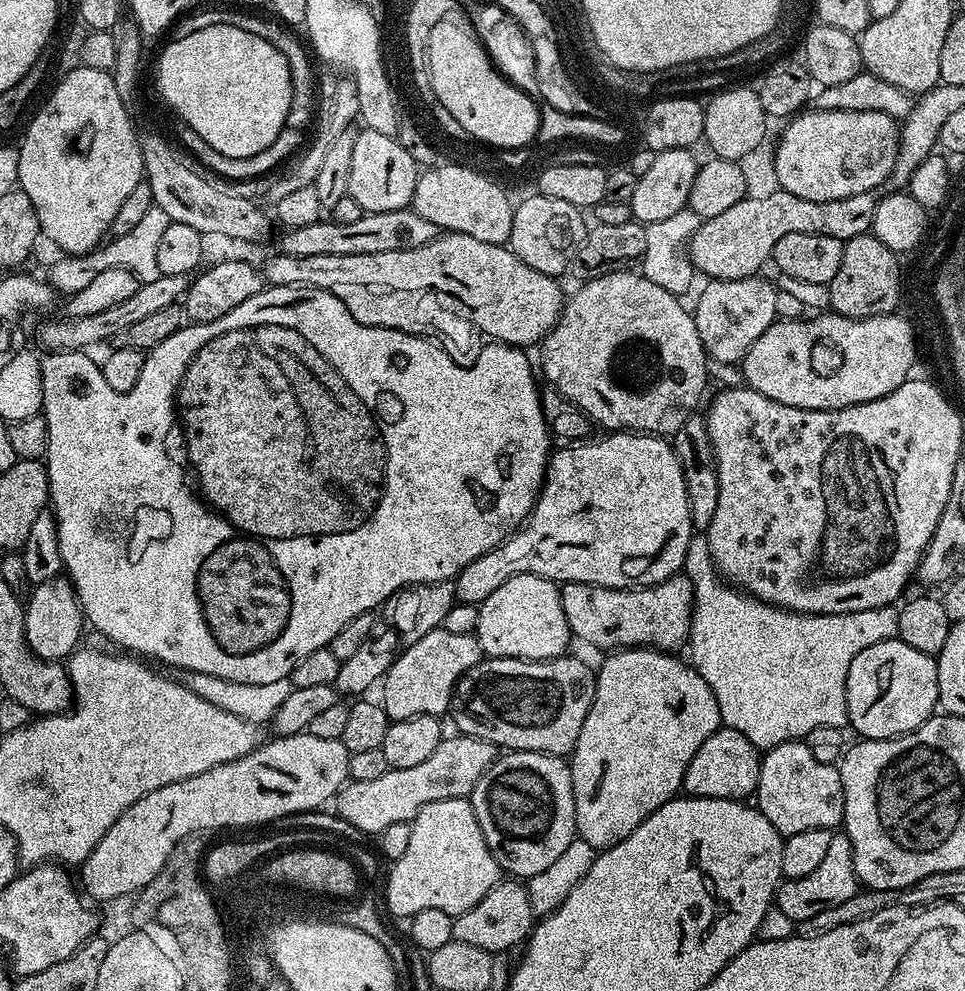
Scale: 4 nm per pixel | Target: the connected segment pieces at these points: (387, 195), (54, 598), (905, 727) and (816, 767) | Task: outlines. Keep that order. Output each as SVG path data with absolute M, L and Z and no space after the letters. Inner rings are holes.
M364 128L355 133L353 158L350 165L348 193L365 212L385 212L411 205L418 179L418 163L403 148L396 136L378 134Z
M57 578L42 582L31 589L28 598L24 604L24 637L30 650L39 660L67 661L77 651L81 643L80 635L86 629L84 612L80 609L80 599L76 596L72 581Z
M899 638L866 646L866 650L850 662L850 674L846 674L846 706L848 724L857 732L857 737L889 740L905 736L926 723L939 703L936 657L922 654L922 650L914 650L914 646L906 646Z
M804 740L782 742L763 753L754 804L766 822L785 838L802 834L802 830L839 829L844 822L844 787L840 769L835 763L818 761Z

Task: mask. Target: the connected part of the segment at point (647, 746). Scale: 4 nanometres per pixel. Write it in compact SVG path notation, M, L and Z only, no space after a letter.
M621 648L605 656L608 657L601 662L600 668L598 664L598 671L596 672L594 702L586 714L586 722L582 722L578 742L572 747L570 753L572 789L576 799L576 830L579 839L590 842L590 846L597 850L603 850L622 842L622 838L626 838L631 832L638 830L638 826L647 816L654 814L654 810L658 810L666 802L676 799L678 793L684 787L686 770L690 766L694 754L698 754L698 746L702 746L702 742L706 742L706 738L710 738L714 733L719 732L722 727L718 702L714 698L710 686L706 686L706 682L696 673L691 663L684 661L683 664L676 657L679 655L672 652L661 652L655 648Z

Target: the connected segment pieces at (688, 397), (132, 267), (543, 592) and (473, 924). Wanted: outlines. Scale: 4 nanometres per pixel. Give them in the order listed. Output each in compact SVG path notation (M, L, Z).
M613 270L603 274L593 275L576 293L569 295L564 302L564 309L560 311L560 317L548 335L542 341L539 349L540 356L544 359L544 376L549 380L548 384L557 390L574 409L579 409L589 418L593 425L601 424L604 430L627 430L630 432L646 432L649 436L662 436L671 438L675 436L688 417L697 411L700 399L704 396L704 387L708 384L709 357L702 346L702 338L698 338L698 326L695 315L684 309L684 304L679 295L670 290L662 290L662 286L650 282L643 274L636 270Z
M154 206L143 215L143 219L140 219L138 226L130 233L109 239L93 248L92 251L84 253L83 256L68 256L67 258L60 258L64 260L54 261L49 266L48 273L46 273L46 279L51 284L53 293L60 295L61 292L64 296L79 297L80 291L85 289L98 274L115 267L132 271L140 284L153 282L160 276L158 245L169 222L166 211Z
M518 574L510 578L510 582L502 582L478 607L480 613L474 635L485 657L553 660L569 651L570 633L557 581L534 574Z
M504 878L493 886L490 894L478 902L478 906L470 906L462 914L454 917L452 922L452 938L458 942L466 942L470 946L479 946L493 954L508 952L511 948L519 949L532 935L534 913L530 906L530 894L527 887L519 879Z

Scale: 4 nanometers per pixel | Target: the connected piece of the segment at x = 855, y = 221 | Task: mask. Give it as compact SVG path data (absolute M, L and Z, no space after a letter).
M783 190L768 192L765 196L749 194L742 202L730 206L730 210L715 218L701 222L696 232L686 240L686 251L692 267L704 278L737 280L755 276L772 259L774 246L786 234L795 232L827 232L829 234L868 234L878 196L876 192L854 194L854 198L842 198L834 202L810 202L810 198L798 198Z

